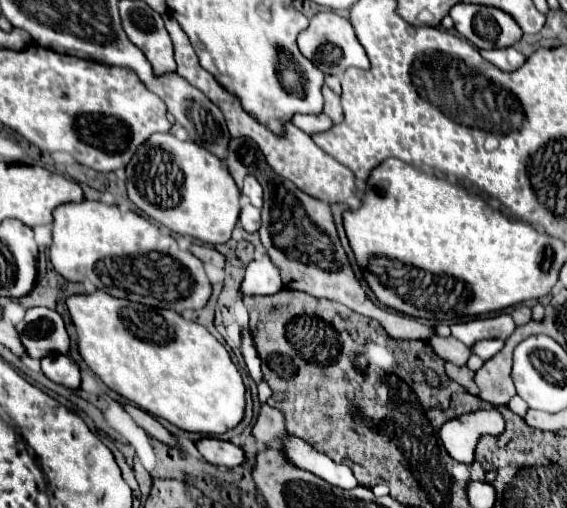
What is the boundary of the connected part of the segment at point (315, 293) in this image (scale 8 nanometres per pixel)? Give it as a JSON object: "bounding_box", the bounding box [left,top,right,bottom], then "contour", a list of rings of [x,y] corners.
{"bounding_box":[226,139,470,365],"contour":[[[232,139],[228,147],[226,165],[228,165],[230,175],[236,179],[236,183],[240,183],[240,179],[244,179],[246,175],[254,175],[264,187],[262,225],[258,229],[258,235],[270,259],[274,259],[274,263],[278,263],[278,267],[282,269],[282,281],[286,283],[288,289],[298,289],[318,299],[320,297],[332,299],[350,307],[352,311],[358,311],[360,315],[378,319],[382,327],[388,331],[388,335],[394,335],[394,339],[428,339],[432,335],[430,345],[434,347],[434,351],[438,351],[438,355],[444,361],[450,361],[454,365],[466,365],[470,351],[462,347],[458,339],[438,337],[434,335],[432,327],[418,323],[414,317],[402,315],[392,309],[382,309],[368,299],[362,283],[354,275],[354,269],[350,265],[346,251],[340,245],[330,205],[318,203],[318,199],[310,199],[310,195],[304,195],[288,179],[282,179],[282,177],[276,179],[276,175],[266,163],[266,157],[262,155],[260,147],[252,139]]]}

